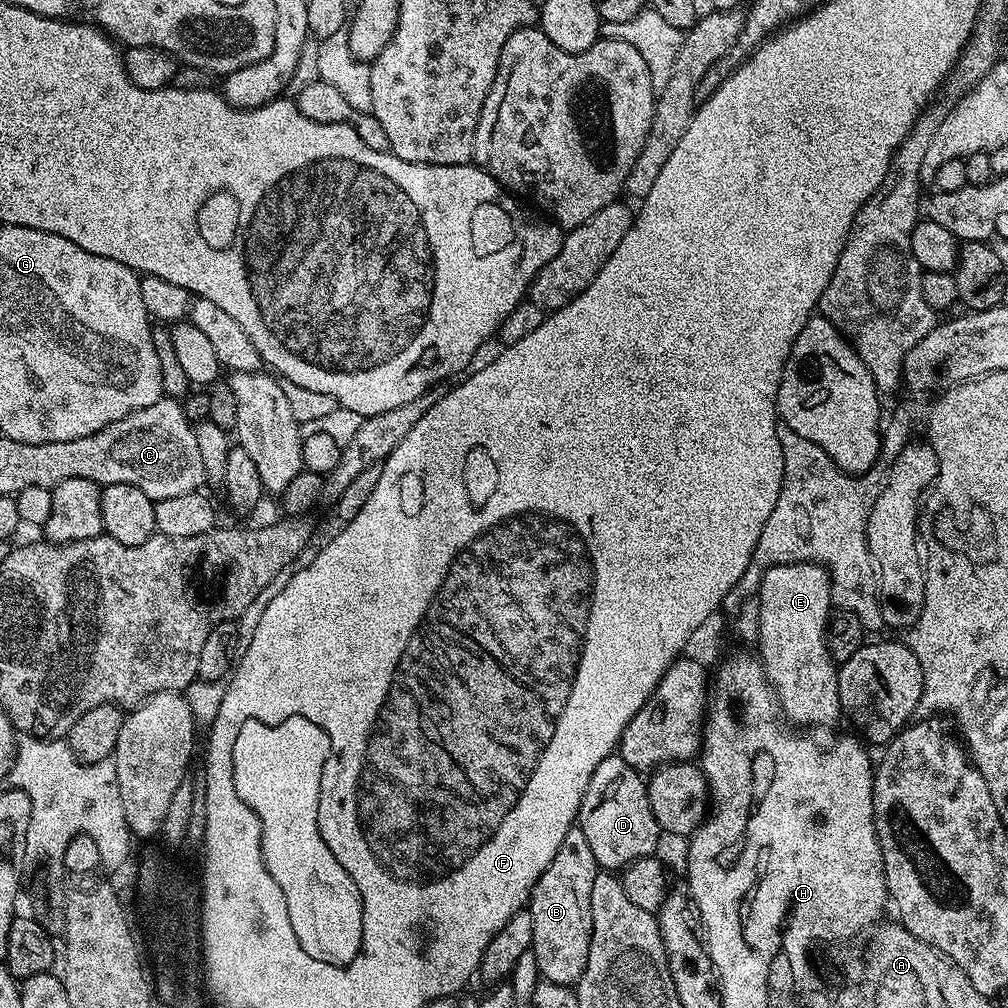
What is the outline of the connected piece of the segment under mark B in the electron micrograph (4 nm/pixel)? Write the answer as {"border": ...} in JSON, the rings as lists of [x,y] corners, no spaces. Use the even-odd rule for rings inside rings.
{"border":[[[579,826],[566,834],[554,862],[546,866],[542,878],[532,887],[526,910],[534,918],[534,938],[530,951],[538,962],[541,977],[555,984],[575,985],[586,970],[592,937],[592,911],[590,886],[594,882],[598,865],[590,851],[590,842]]]}

